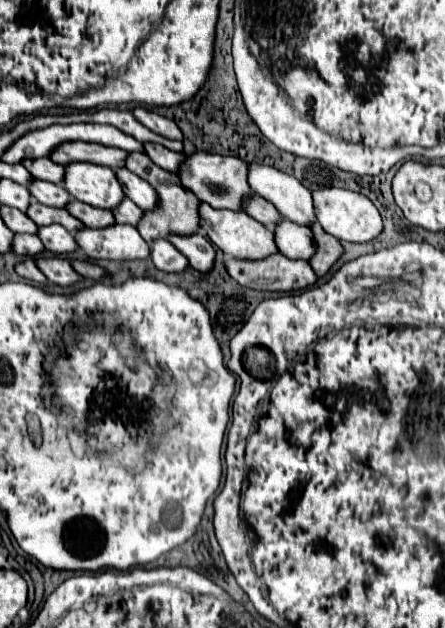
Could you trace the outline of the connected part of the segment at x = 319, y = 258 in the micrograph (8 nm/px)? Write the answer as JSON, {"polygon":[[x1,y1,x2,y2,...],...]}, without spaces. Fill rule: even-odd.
{"polygon":[[310,224,310,230,314,234,314,242,316,242,318,252,308,260,308,264,312,266,316,276,324,276,330,270,330,266,342,256,342,246,334,236,326,234,322,230,322,226]]}

